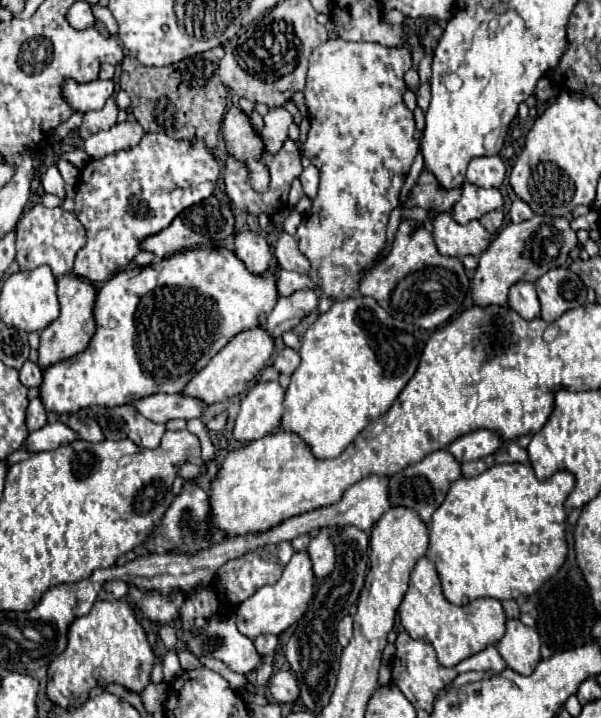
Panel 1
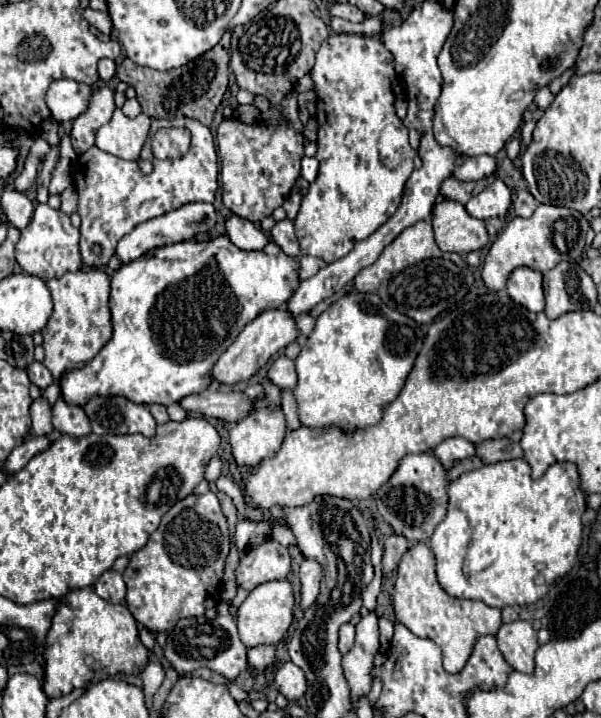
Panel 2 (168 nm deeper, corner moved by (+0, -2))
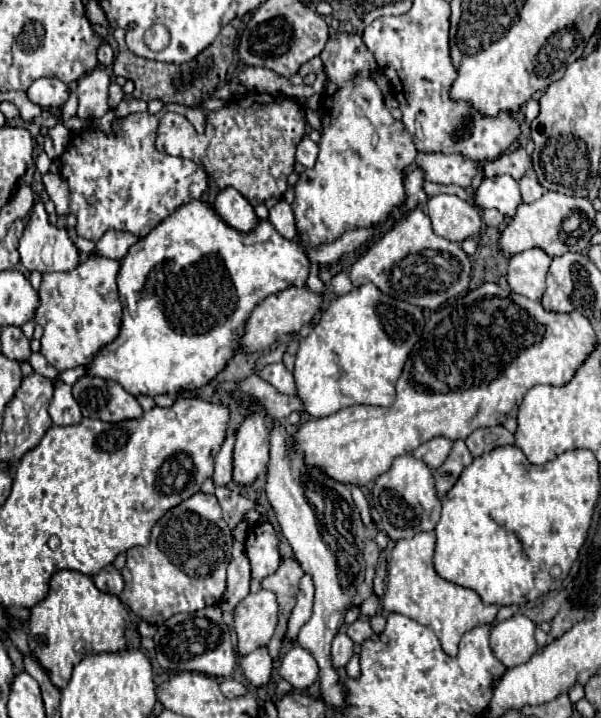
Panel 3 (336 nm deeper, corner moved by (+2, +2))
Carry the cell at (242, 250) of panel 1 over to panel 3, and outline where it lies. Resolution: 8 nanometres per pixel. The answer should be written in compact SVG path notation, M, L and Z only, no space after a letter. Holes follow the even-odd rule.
M221 189L215 199L215 209L227 225L239 231L249 231L257 223L253 207L241 197L241 193L237 193L237 189Z

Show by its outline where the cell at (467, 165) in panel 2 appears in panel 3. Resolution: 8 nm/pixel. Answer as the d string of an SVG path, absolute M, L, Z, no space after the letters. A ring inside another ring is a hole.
M417 153L417 167L423 171L423 179L441 185L459 185L467 189L477 173L477 165L461 155L445 153Z

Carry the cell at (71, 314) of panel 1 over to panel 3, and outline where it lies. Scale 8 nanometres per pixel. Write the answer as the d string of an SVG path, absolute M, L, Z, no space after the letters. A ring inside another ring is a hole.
M89 257L69 273L45 273L39 287L39 307L35 321L45 329L41 337L41 355L57 369L89 365L95 355L109 345L121 329L123 305L117 293L115 277L121 263L105 257Z

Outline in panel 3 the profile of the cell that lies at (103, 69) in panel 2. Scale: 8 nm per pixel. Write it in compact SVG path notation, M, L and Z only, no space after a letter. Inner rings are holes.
M101 43L97 49L97 57L99 57L99 65L101 67L109 67L113 65L113 49L109 43Z

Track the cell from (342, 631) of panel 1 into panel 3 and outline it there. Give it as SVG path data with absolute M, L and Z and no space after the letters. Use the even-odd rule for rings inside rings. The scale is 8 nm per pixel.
M337 633L331 643L331 663L335 669L341 669L347 665L347 661L353 657L353 641L345 633Z

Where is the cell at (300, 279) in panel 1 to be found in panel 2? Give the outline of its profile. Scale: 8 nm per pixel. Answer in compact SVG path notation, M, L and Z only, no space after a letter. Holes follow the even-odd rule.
M303 255L299 259L299 281L305 281L307 277L313 277L321 269L321 265L325 265L321 259L311 257L311 255Z

